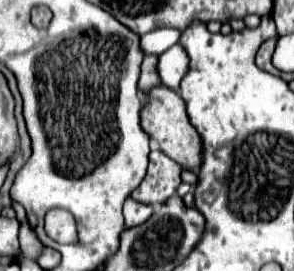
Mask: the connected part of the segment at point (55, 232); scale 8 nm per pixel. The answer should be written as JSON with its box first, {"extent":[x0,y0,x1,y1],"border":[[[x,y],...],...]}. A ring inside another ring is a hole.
{"extent":[45,208,77,244],"border":[[[55,208],[49,210],[45,216],[45,232],[59,244],[77,244],[77,226],[73,214],[67,210]]]}

